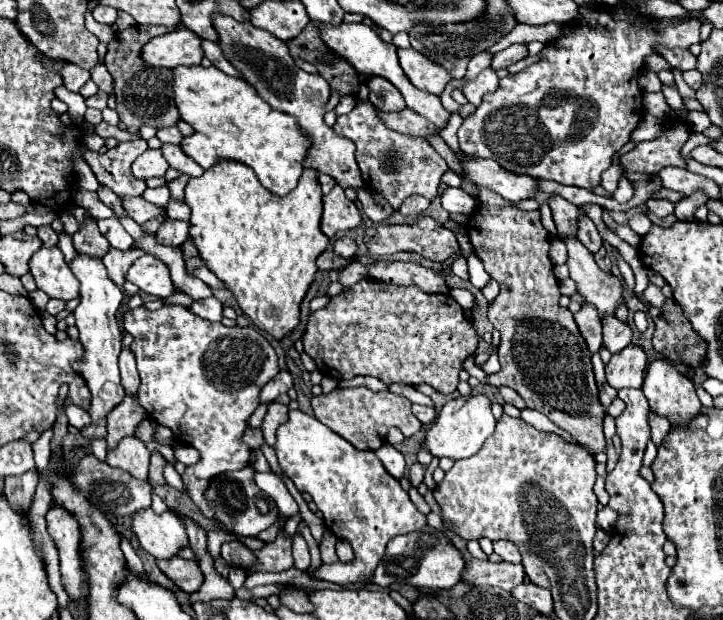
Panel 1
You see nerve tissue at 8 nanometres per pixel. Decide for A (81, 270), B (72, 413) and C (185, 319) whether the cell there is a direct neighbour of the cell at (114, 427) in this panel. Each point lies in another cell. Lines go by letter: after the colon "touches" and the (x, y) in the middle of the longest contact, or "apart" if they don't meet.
A: touches (109, 413)
B: apart
C: touches (142, 407)

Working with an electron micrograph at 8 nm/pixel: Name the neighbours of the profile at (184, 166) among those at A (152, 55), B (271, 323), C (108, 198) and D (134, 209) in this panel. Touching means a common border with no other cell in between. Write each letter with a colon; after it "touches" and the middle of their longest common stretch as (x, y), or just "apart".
A: apart
B: touches (199, 175)
C: apart
D: apart

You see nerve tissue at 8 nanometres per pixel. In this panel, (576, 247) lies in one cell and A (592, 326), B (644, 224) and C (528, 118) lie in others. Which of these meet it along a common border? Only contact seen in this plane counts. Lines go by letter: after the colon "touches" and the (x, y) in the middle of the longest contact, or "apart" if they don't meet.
A: touches (596, 308)
B: apart
C: apart

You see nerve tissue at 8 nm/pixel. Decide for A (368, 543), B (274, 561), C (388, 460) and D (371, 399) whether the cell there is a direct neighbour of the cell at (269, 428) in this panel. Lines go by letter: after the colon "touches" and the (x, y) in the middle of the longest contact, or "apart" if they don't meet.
A: touches (278, 427)
B: apart
C: apart
D: apart

